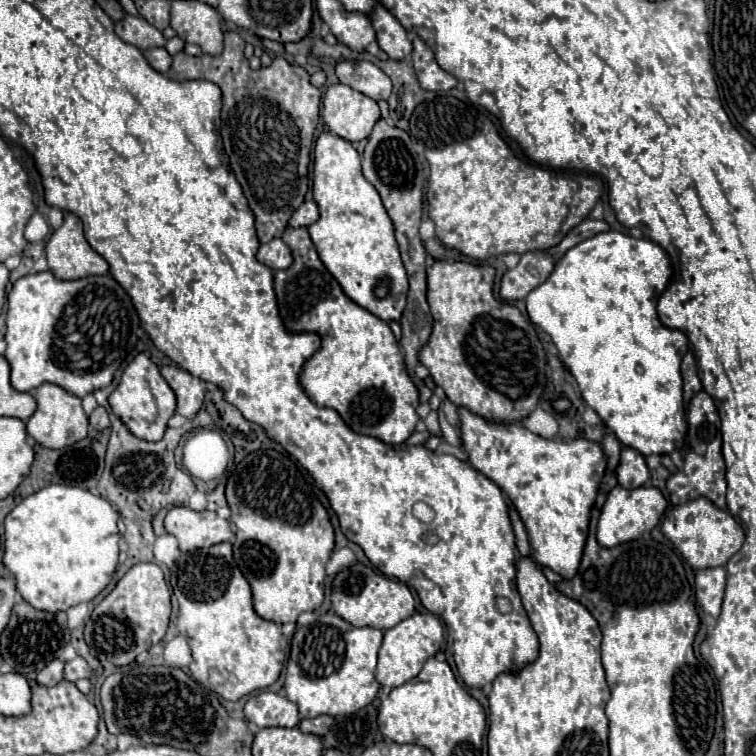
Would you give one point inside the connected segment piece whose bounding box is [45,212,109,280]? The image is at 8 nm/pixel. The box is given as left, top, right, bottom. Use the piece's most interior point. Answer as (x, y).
(69, 255)

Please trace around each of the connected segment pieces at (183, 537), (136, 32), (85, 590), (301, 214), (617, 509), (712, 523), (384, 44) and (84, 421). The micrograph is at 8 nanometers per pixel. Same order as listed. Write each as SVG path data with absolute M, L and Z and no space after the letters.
M175 506L165 518L165 530L179 540L181 552L209 548L217 542L233 540L229 520L219 518L211 510L195 512L185 506Z
M125 14L125 18L121 18L121 22L115 22L115 32L121 40L137 46L139 50L147 50L147 48L155 48L155 46L165 46L165 36L161 34L161 30L157 30L155 26L149 26L149 22L145 22L143 18Z
M45 486L27 496L5 518L3 564L17 580L19 594L37 610L71 610L81 602L91 602L113 578L119 558L119 514L109 500L79 486Z
M303 202L303 204L295 210L295 214L291 216L289 226L293 226L293 228L311 226L313 222L317 222L317 218L319 218L319 208L317 208L317 204L315 204L315 202Z
M615 486L607 496L607 502L601 510L601 518L597 524L599 544L605 548L613 548L617 544L641 538L645 532L651 532L659 524L665 508L667 500L655 486L641 486L635 490L625 490L623 486Z
M697 498L669 510L663 518L661 532L677 546L683 558L697 570L725 566L727 560L733 554L737 554L745 542L745 530L741 528L741 524L727 510L717 508L707 498Z
M377 4L375 12L371 14L371 22L373 22L373 28L377 32L379 48L389 58L393 58L393 60L405 60L405 58L411 56L413 46L411 46L411 42L407 38L405 28L381 4Z
M41 384L35 392L37 400L37 410L27 422L27 432L33 436L41 446L45 448L63 448L71 446L87 436L89 430L89 416L85 414L81 406L81 398L75 394L69 394L65 388L57 384Z

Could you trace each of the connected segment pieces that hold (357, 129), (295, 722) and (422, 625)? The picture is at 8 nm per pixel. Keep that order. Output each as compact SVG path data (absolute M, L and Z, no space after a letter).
M333 84L323 100L323 120L333 134L349 142L361 142L369 138L377 120L381 120L381 110L375 100L351 86Z
M261 692L249 698L249 702L245 704L245 716L259 728L267 726L297 728L301 722L297 706L285 696L279 696L275 692Z
M413 614L413 616L405 618L403 622L399 622L397 626L389 628L385 632L383 646L379 650L379 662L377 662L377 672L375 672L379 684L395 688L395 686L401 686L401 684L409 682L411 678L415 678L421 672L425 660L439 652L441 638L443 638L441 622L431 614L425 614L425 616Z

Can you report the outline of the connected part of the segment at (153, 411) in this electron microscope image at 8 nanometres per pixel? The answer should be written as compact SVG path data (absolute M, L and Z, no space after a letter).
M145 354L135 356L135 360L125 368L119 386L109 396L109 404L129 432L147 442L161 440L167 430L167 420L175 414L175 394L159 374L159 368Z

